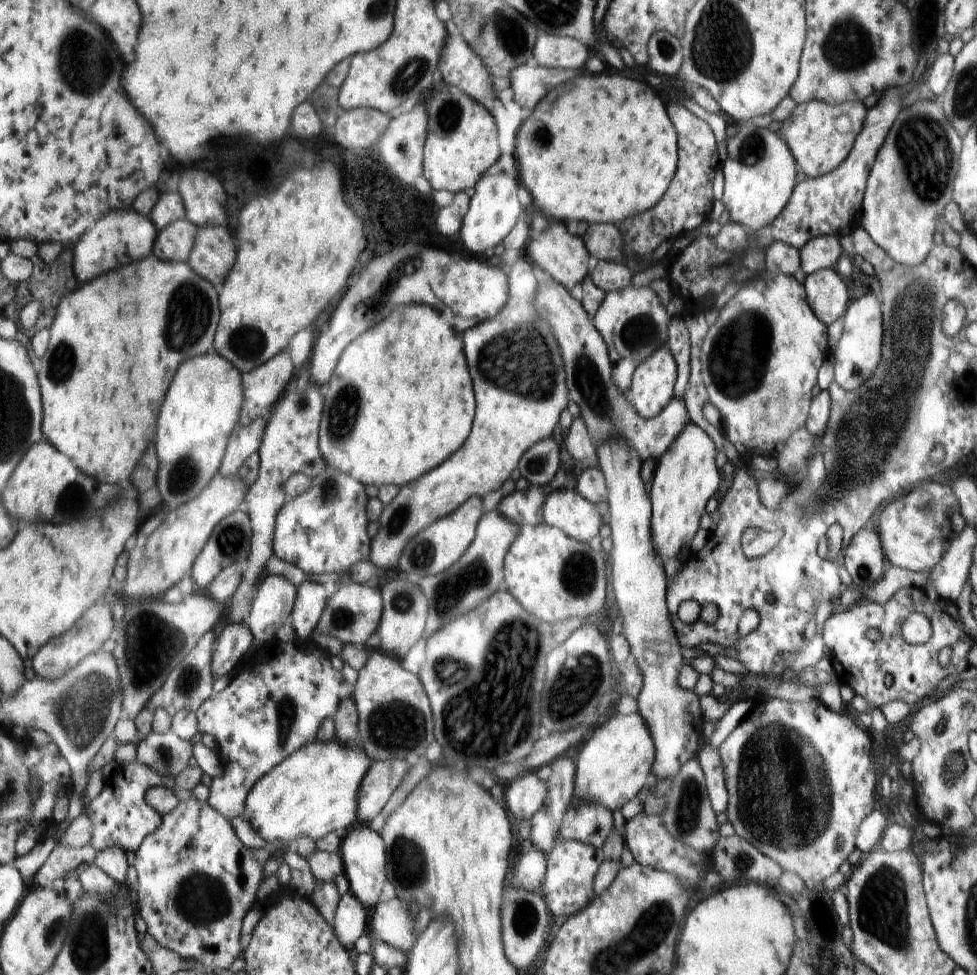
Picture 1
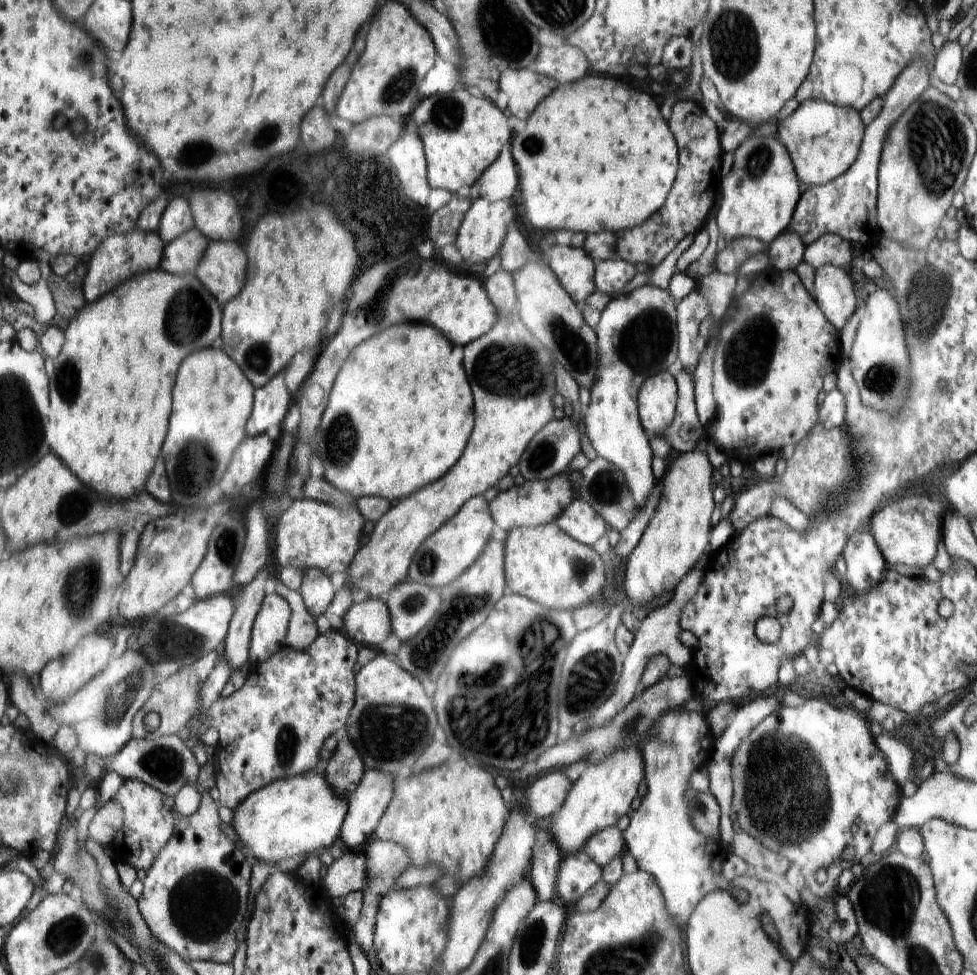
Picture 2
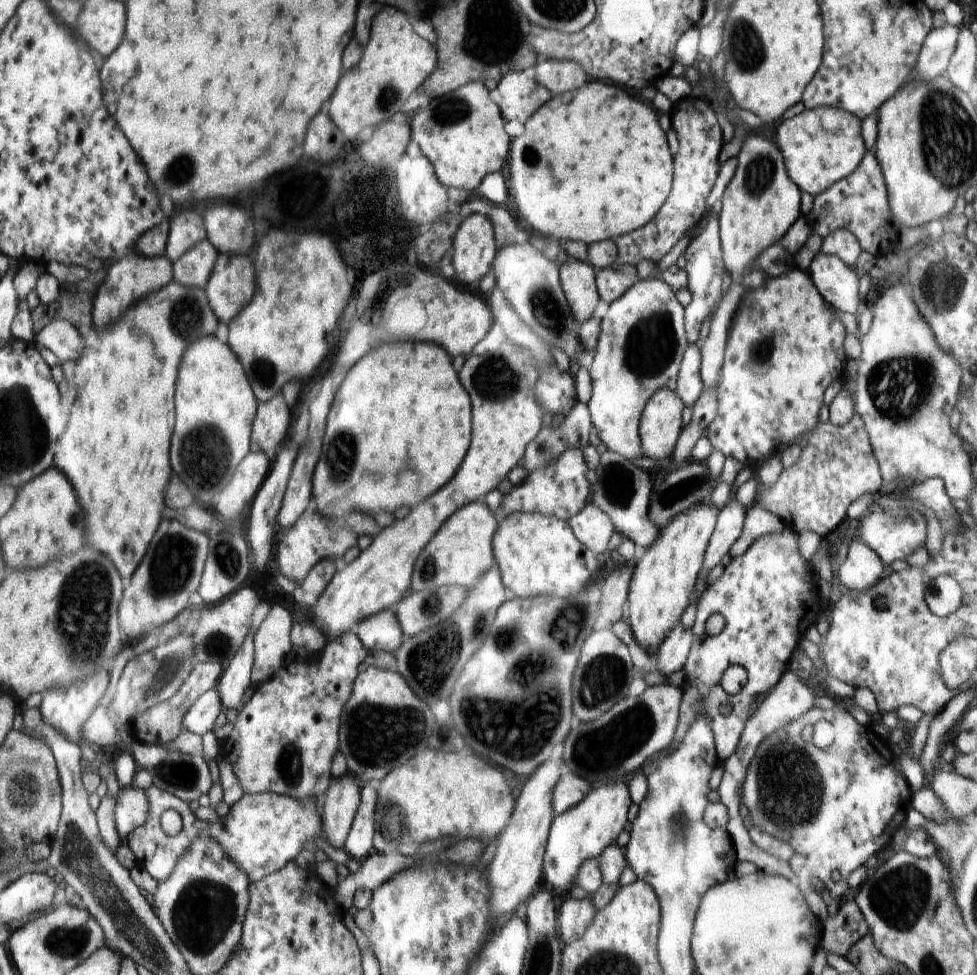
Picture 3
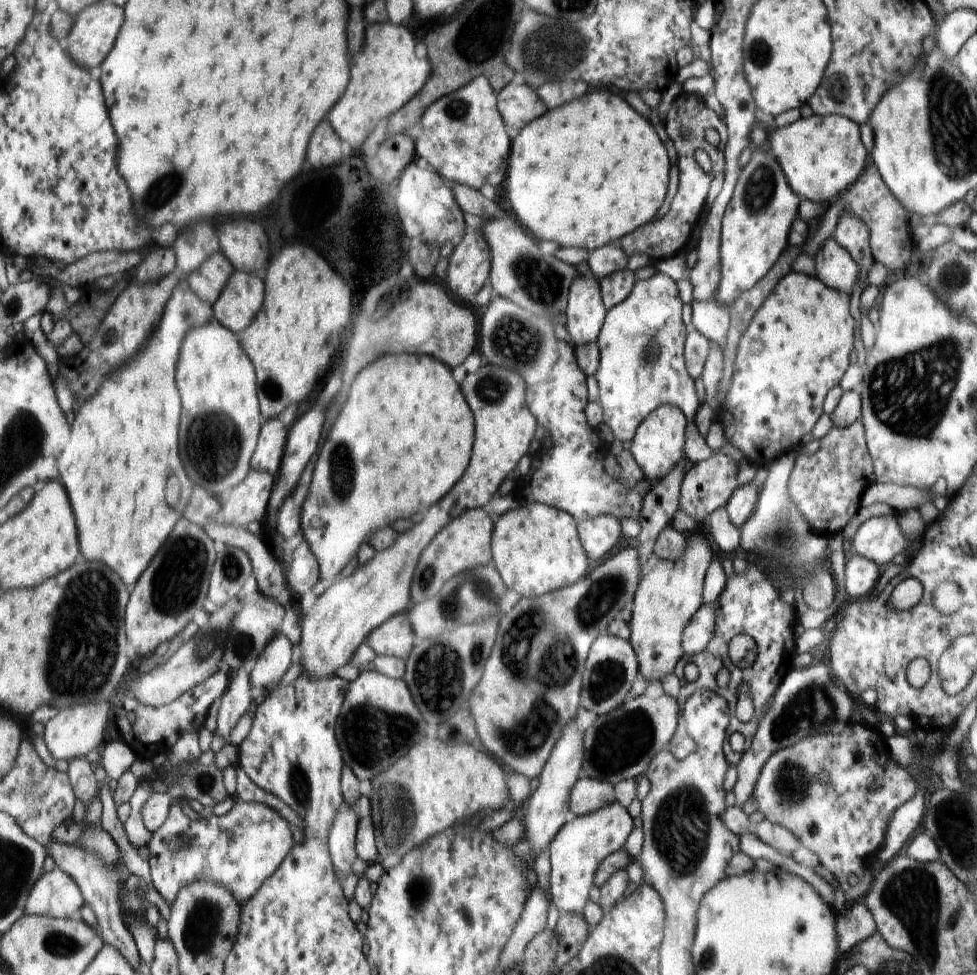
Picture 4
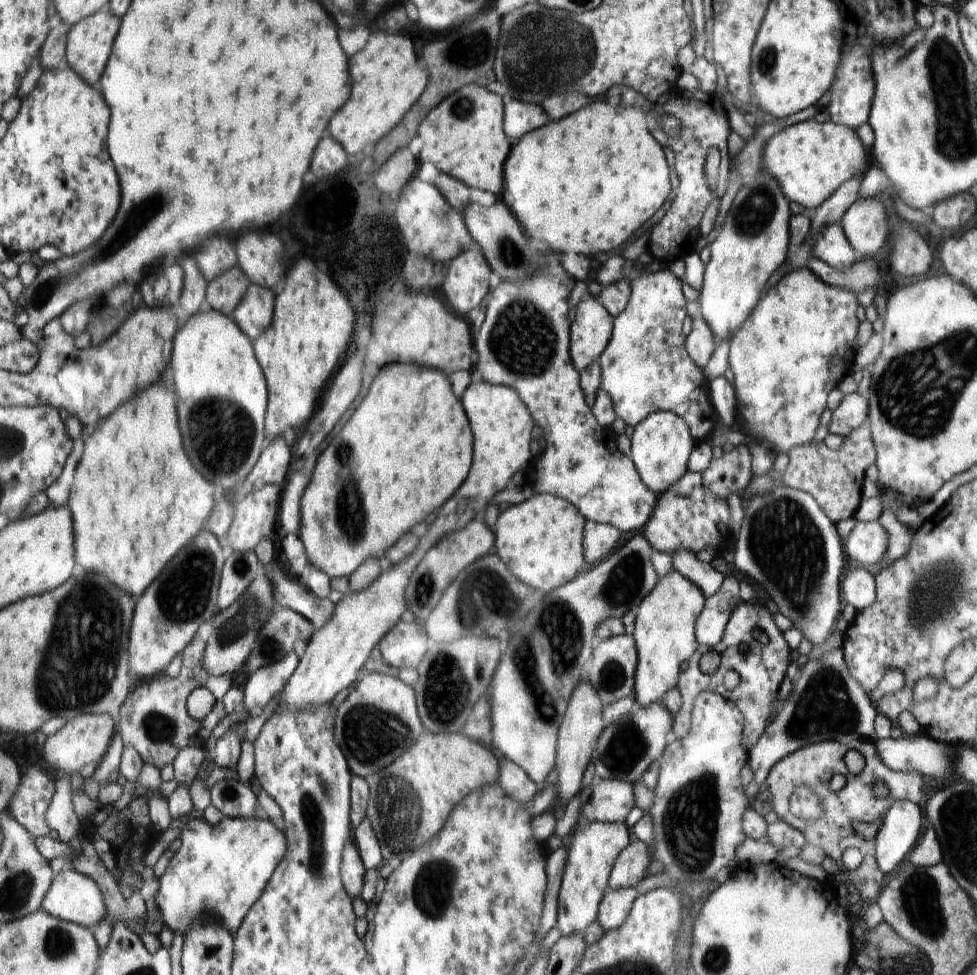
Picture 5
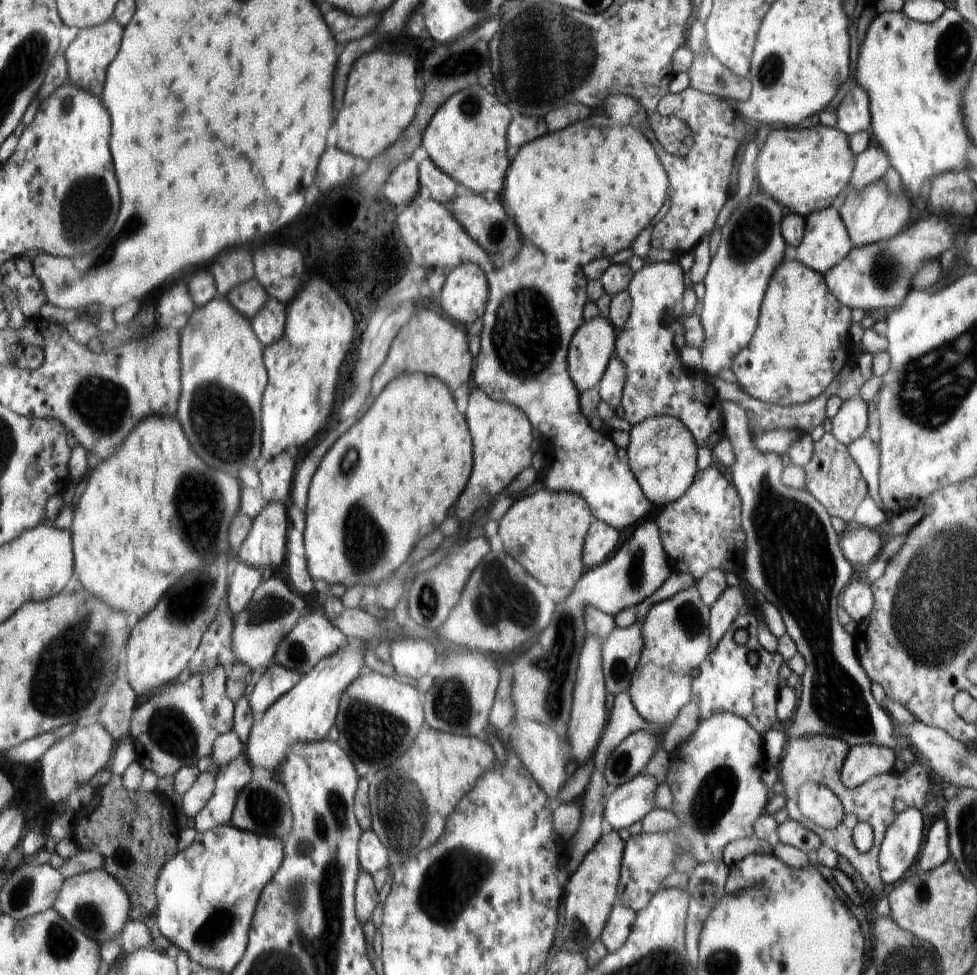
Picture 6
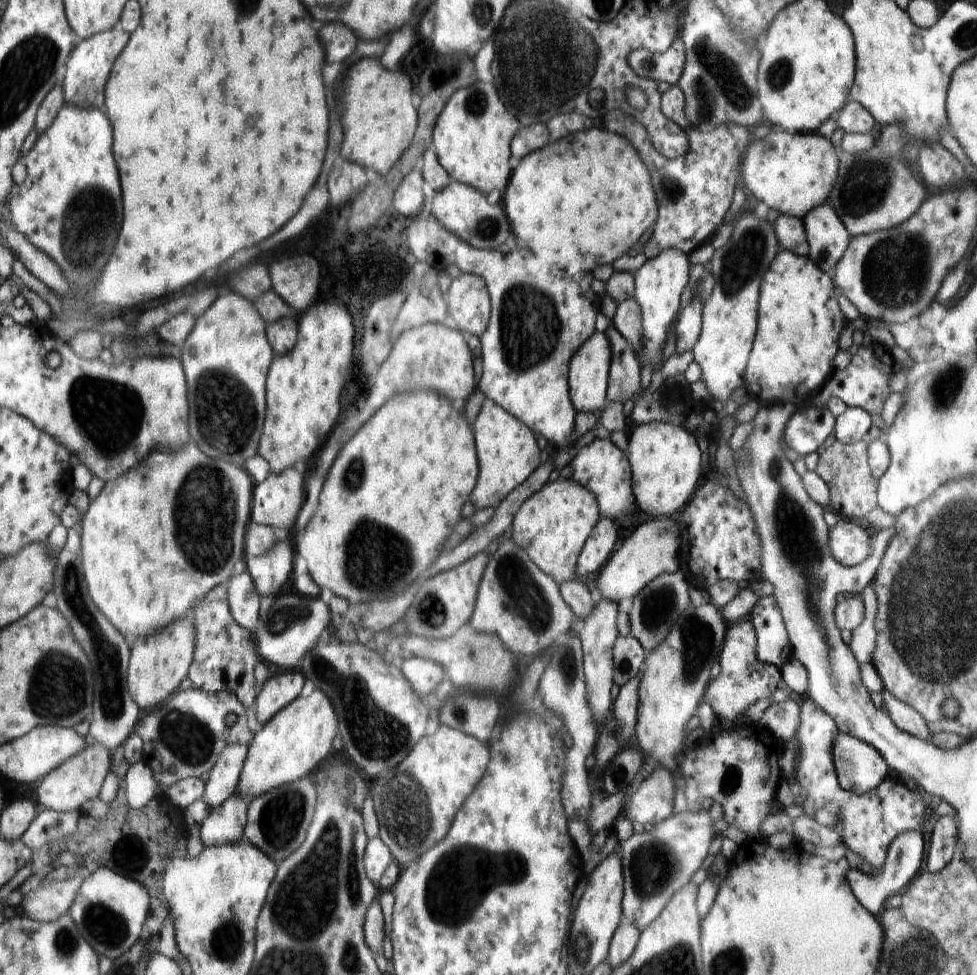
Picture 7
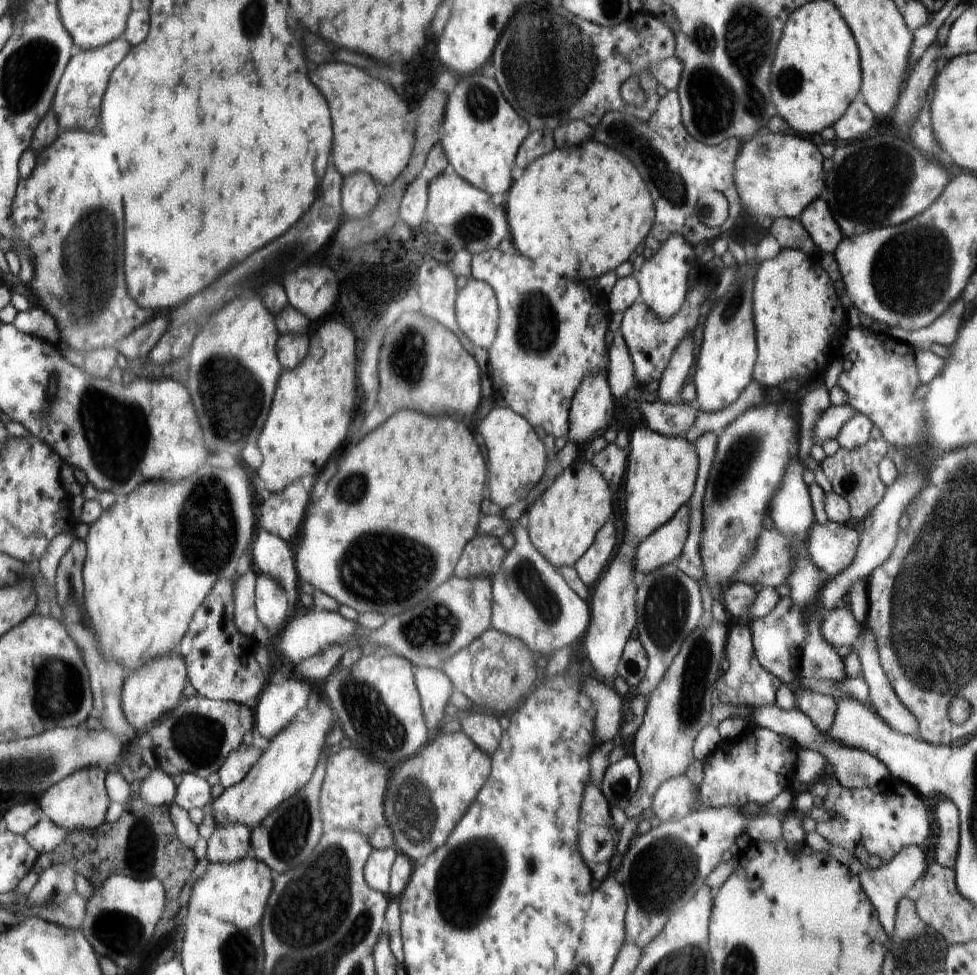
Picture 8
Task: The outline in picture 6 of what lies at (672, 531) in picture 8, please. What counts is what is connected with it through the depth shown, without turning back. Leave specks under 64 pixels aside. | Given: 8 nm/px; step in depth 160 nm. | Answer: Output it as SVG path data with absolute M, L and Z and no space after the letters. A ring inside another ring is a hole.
M657 522L639 523L631 539L610 560L591 568L577 582L568 598L557 604L555 616L548 626L550 630L545 629L542 638L538 638L538 642L516 660L512 694L516 702L517 733L512 736L512 748L550 800L558 799L566 784L566 764L570 760L568 728L577 669L580 668L581 650L587 636L584 615L586 608L596 607L612 615L624 608L635 609L636 605L666 582L672 571Z

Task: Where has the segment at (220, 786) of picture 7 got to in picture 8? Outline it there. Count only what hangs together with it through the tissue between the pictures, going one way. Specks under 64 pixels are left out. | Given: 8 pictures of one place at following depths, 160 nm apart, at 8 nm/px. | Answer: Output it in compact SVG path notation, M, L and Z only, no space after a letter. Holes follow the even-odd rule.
M242 745L228 756L221 766L218 776L223 788L238 784L250 773L261 758L263 750L254 745Z

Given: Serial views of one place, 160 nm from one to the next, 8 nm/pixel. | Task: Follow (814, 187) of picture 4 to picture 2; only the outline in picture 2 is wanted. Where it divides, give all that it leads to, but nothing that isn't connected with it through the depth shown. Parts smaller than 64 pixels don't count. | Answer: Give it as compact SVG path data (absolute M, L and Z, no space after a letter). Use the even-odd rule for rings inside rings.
M810 99L777 124L777 139L786 147L798 180L808 186L832 182L844 174L858 156L865 124L855 108Z

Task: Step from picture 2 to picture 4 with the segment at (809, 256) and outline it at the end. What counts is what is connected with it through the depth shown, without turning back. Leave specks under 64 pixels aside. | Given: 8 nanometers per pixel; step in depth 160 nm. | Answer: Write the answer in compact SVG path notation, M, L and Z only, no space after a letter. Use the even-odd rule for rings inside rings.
M854 213L840 216L832 238L854 259L861 274L865 274L875 258L869 243L869 230L866 223Z

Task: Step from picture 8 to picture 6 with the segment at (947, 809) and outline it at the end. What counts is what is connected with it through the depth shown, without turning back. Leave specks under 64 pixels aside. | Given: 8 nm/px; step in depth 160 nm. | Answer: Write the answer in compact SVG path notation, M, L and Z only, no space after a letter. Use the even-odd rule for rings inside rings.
M945 818L936 820L928 830L924 848L920 852L920 857L917 859L918 872L928 872L929 870L938 868L944 864L950 857L950 849L948 846L948 831L946 828Z

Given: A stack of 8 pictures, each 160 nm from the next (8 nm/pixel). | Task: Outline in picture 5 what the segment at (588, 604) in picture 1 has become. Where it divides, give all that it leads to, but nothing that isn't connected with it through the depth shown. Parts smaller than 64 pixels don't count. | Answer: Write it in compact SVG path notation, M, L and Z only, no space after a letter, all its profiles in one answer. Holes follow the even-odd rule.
M534 493L528 500L499 514L495 525L497 555L521 583L550 592L576 578L584 566L584 515L568 499Z

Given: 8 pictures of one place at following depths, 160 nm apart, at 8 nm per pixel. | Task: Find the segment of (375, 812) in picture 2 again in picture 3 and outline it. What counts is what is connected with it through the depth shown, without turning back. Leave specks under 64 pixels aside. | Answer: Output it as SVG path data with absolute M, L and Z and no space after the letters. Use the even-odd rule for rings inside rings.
M364 787L360 799L355 820L344 844L347 855L358 861L364 860L364 856L372 852L372 834L376 834L376 790Z

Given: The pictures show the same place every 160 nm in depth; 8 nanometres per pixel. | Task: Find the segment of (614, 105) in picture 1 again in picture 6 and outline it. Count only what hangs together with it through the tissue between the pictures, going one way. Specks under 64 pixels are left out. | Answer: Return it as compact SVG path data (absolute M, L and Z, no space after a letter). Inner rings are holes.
M600 114L590 116L588 122L576 122L560 132L537 138L522 146L515 157L506 177L506 210L509 210L513 221L518 223L524 239L532 240L534 246L544 250L544 254L568 258L568 261L580 266L588 265L598 258L608 259L630 248L634 238L664 206L668 192L668 177L652 143L632 126L626 126L624 130L618 126L618 122L610 122Z

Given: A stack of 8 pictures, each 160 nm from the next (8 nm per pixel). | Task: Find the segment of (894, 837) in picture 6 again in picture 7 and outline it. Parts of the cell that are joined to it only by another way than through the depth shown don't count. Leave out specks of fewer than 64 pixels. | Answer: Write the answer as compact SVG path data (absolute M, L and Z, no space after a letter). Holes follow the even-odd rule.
M909 832L898 835L891 843L885 858L884 866L875 875L869 875L861 870L849 869L846 875L848 884L858 901L874 916L883 914L888 899L905 889L918 875L924 860L924 839L920 832Z

